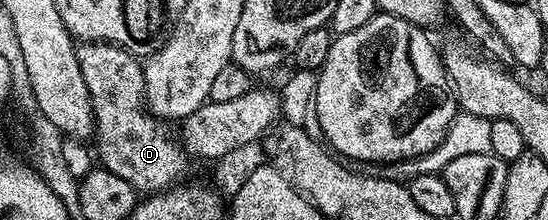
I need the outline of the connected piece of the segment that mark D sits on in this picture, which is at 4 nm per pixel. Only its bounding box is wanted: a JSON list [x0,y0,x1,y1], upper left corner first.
[77,41,189,193]

